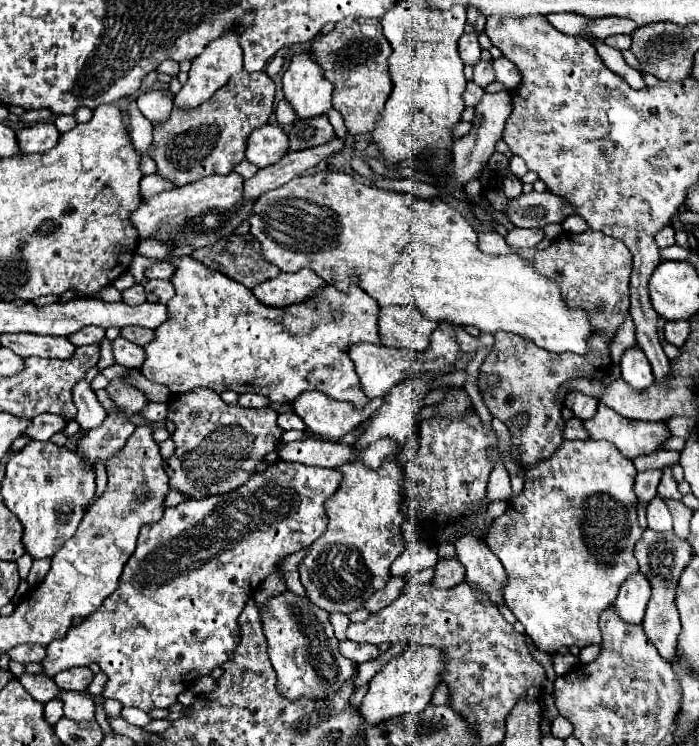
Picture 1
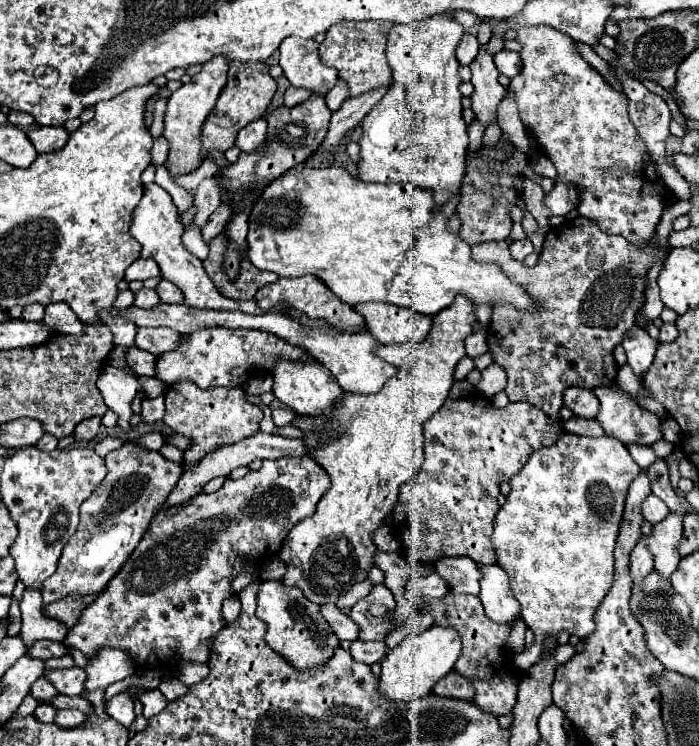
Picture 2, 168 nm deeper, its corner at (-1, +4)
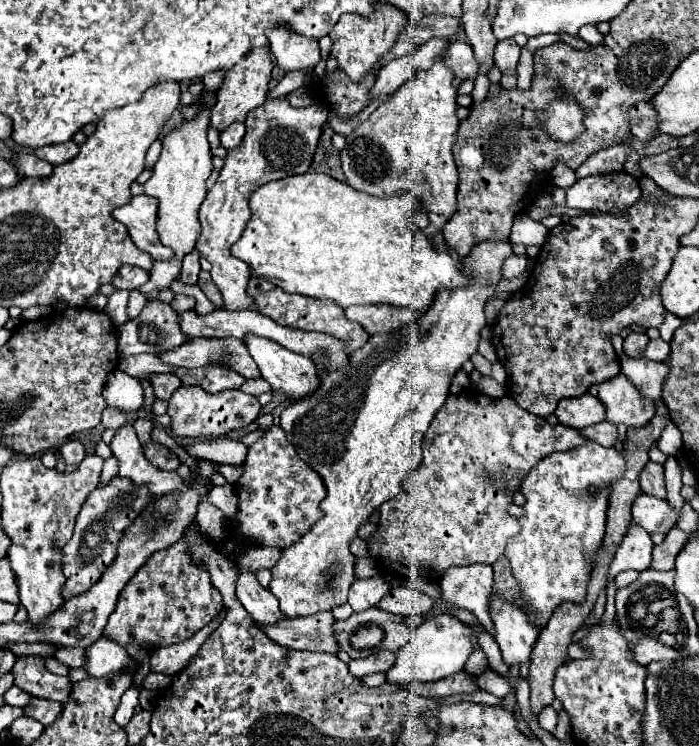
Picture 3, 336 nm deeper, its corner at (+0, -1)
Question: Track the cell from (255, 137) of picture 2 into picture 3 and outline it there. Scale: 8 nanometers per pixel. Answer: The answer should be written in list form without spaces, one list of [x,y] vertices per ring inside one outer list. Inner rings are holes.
[[[237,121],[237,123],[231,123],[225,131],[219,133],[219,141],[225,149],[231,149],[231,147],[237,147],[237,143],[241,143],[243,135],[245,135],[245,125]]]

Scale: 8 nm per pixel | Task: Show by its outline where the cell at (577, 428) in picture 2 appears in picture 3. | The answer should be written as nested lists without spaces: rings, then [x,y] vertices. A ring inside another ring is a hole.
[[[601,421],[597,425],[591,425],[591,427],[585,427],[581,431],[587,439],[603,445],[603,447],[613,447],[615,441],[617,441],[617,427],[609,421]]]

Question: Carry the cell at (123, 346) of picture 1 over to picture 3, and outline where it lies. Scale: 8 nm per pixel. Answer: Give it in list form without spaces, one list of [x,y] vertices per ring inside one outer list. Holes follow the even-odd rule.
[[[161,373],[161,375],[151,375],[151,385],[155,389],[155,397],[157,399],[165,399],[169,401],[171,395],[183,385],[179,377],[169,375],[169,373]]]

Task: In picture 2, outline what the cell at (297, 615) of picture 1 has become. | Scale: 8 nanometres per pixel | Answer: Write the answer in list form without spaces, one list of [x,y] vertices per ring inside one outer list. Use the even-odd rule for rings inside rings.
[[[262,582],[258,590],[256,616],[266,624],[264,640],[268,646],[296,670],[310,670],[314,666],[326,664],[340,646],[340,640],[322,616],[320,606],[310,602],[296,586],[286,586],[282,582]]]

